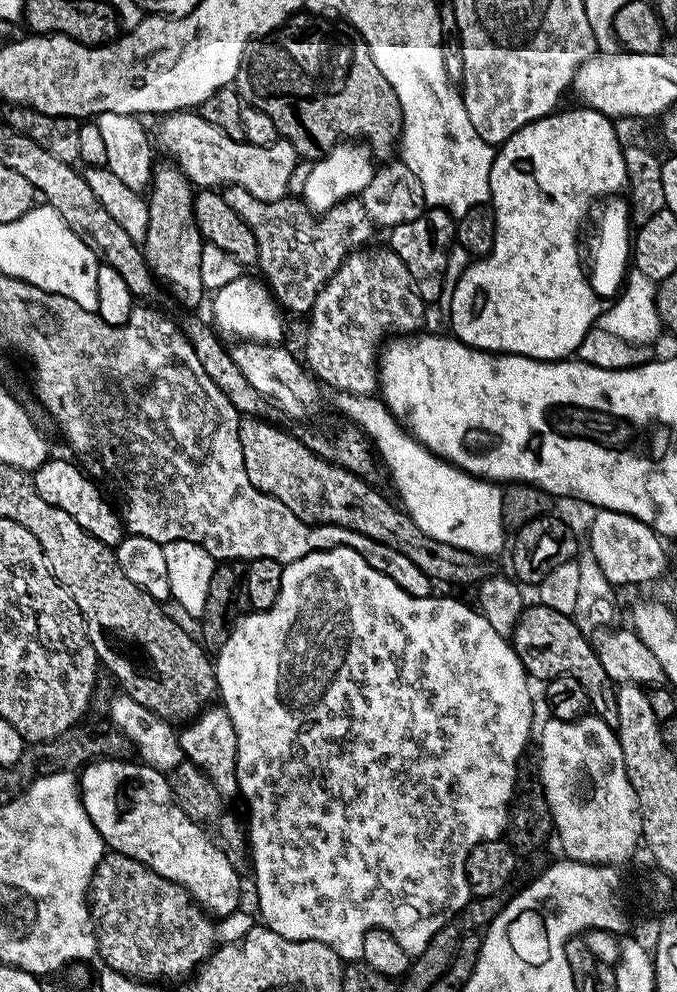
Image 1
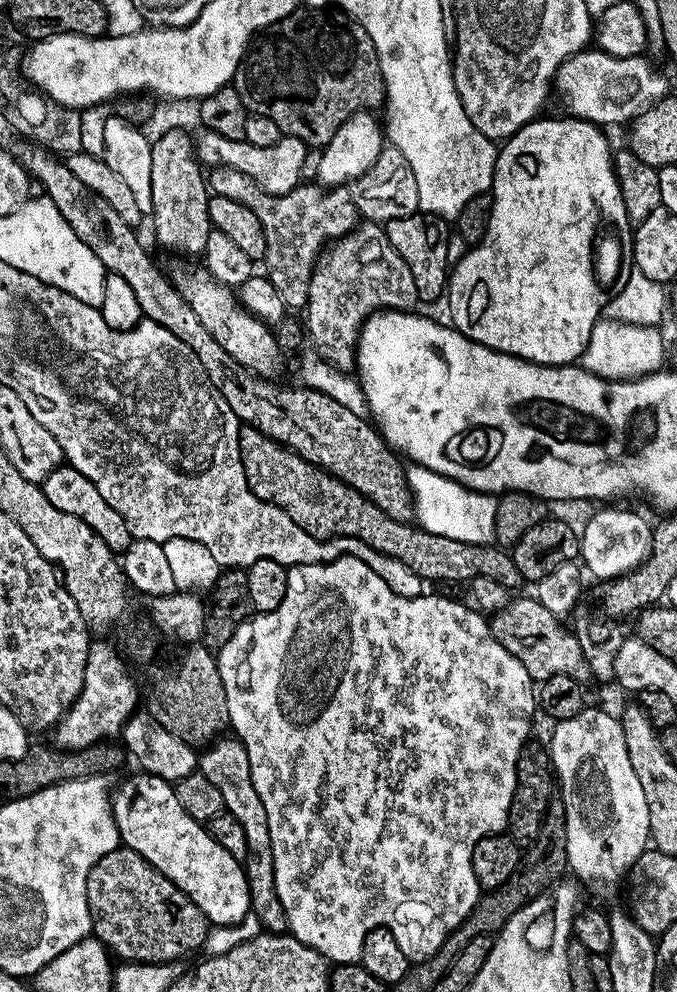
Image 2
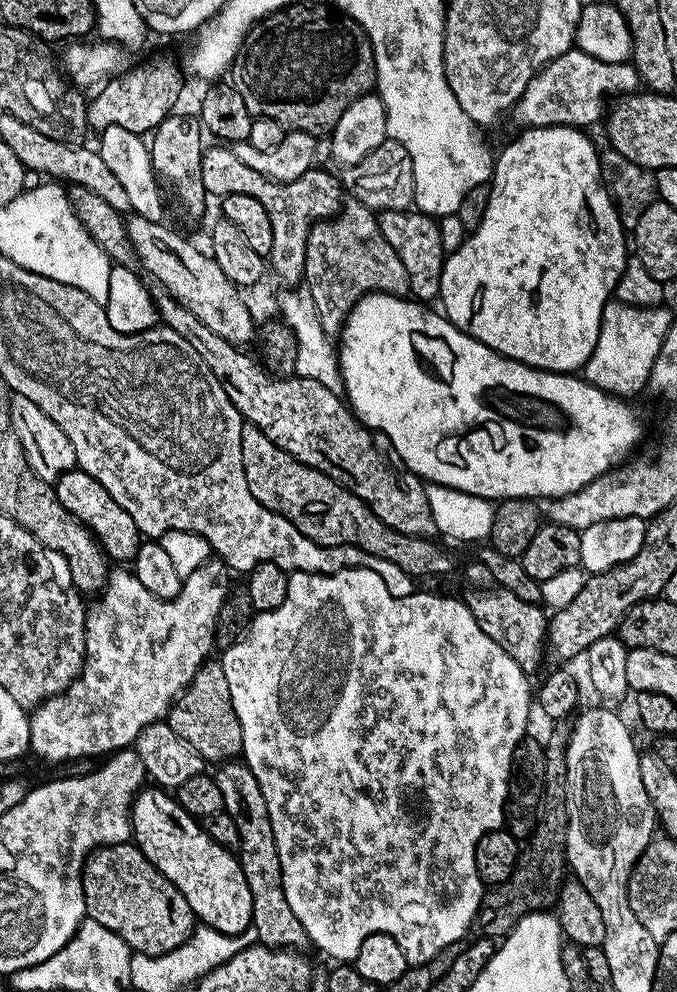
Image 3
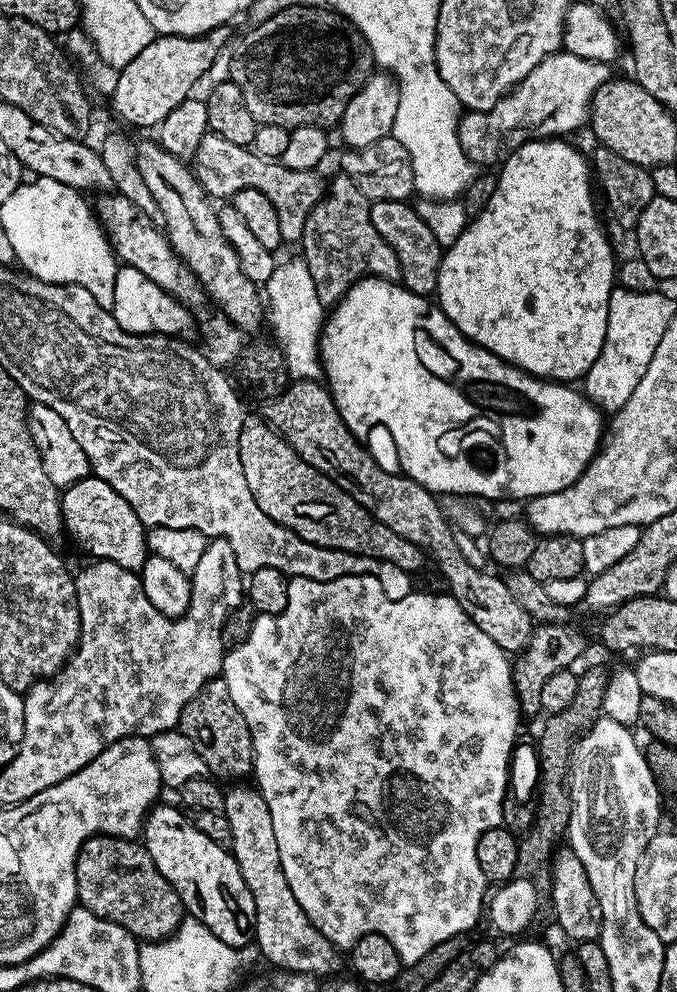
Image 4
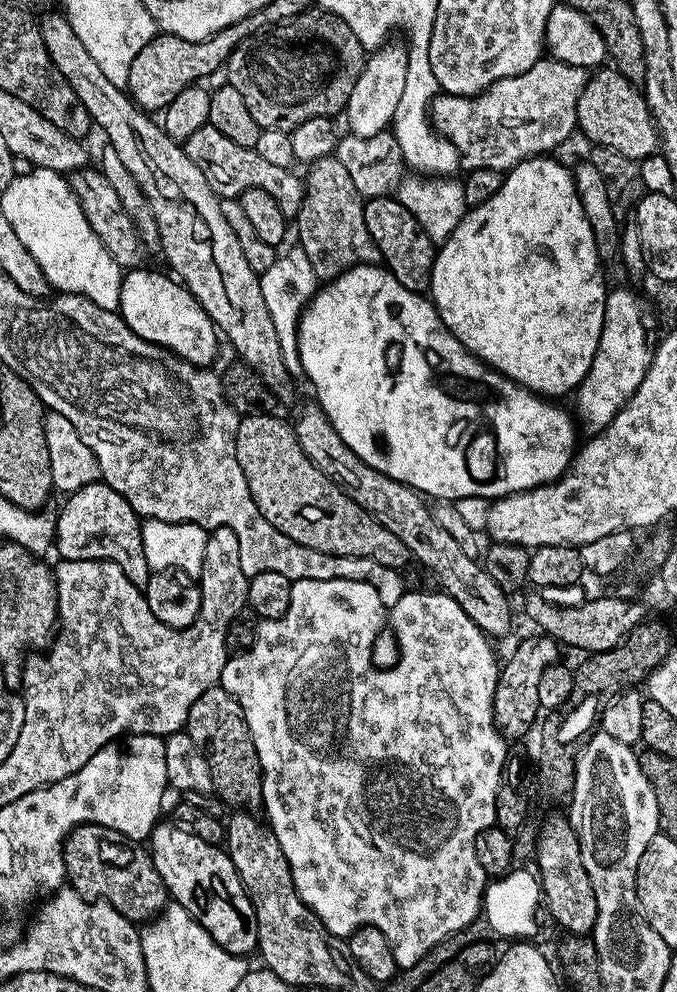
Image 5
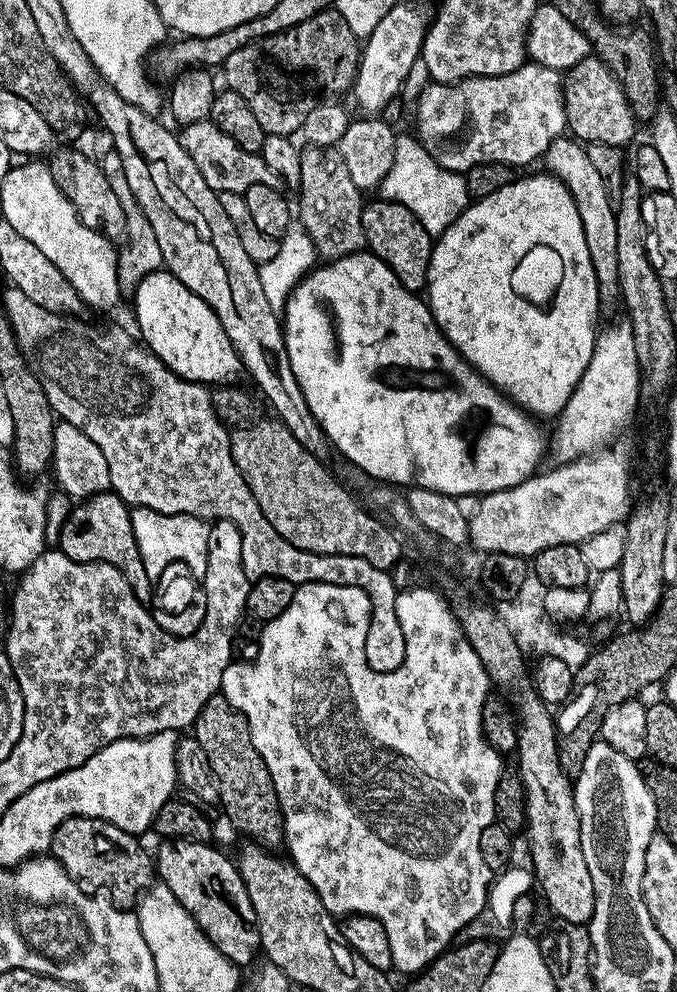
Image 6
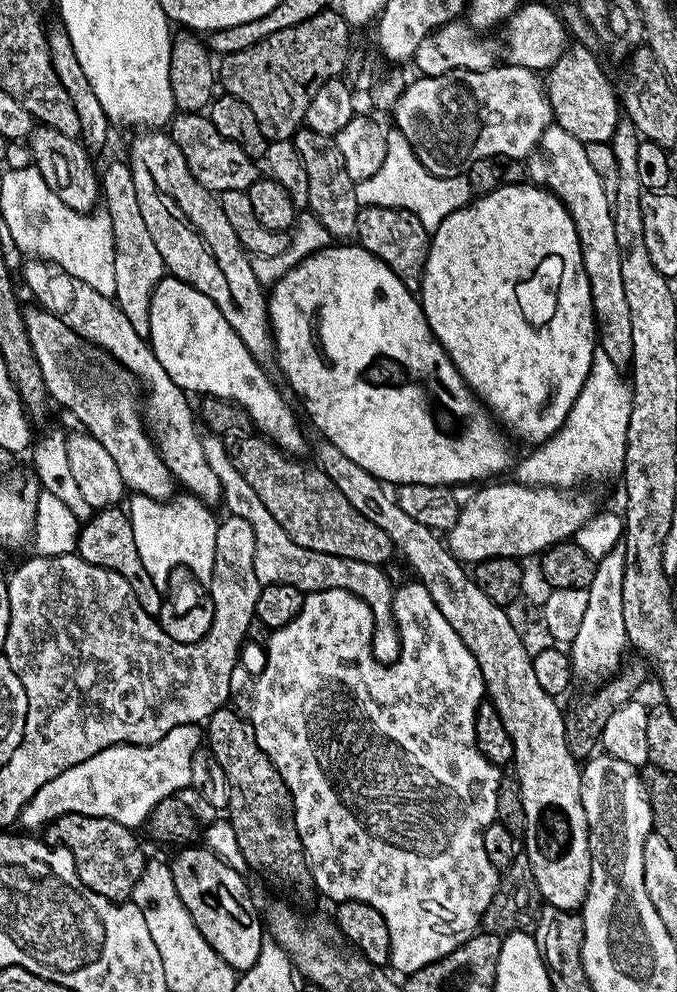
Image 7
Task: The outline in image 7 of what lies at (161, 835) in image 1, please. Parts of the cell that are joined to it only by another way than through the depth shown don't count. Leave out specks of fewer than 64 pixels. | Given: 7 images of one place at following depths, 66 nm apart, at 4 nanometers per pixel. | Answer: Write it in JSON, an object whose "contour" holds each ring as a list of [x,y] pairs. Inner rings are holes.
{"contour":[[[184,846],[179,849],[176,861],[171,861],[174,890],[182,898],[182,906],[194,918],[194,926],[210,942],[212,949],[224,959],[237,974],[244,973],[258,961],[259,950],[266,937],[261,913],[248,893],[248,884],[241,873],[216,856],[206,846]]]}

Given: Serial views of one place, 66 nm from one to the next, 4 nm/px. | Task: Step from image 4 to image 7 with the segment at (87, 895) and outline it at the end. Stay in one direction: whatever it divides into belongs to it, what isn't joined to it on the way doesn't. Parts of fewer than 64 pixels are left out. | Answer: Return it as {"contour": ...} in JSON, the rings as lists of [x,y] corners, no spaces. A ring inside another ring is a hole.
{"contour":[[[66,814],[52,821],[43,829],[42,836],[47,843],[70,850],[80,875],[81,885],[87,891],[106,898],[124,902],[131,897],[134,886],[142,874],[146,855],[136,841],[137,833],[105,816]]]}

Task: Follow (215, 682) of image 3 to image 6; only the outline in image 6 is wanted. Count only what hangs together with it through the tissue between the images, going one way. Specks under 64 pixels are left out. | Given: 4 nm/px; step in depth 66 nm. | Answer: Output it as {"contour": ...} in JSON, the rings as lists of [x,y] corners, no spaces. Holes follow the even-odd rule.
{"contour":[[[222,694],[212,696],[198,714],[194,725],[194,739],[202,746],[202,750],[206,750],[206,758],[210,758],[210,766],[220,787],[219,807],[224,808],[229,822],[238,831],[245,832],[248,835],[245,837],[250,838],[251,843],[259,844],[261,848],[269,850],[279,849],[284,843],[284,815],[276,797],[274,782],[270,778],[270,770],[266,762],[262,762],[262,754],[254,750],[254,742],[250,738],[250,726],[246,722],[244,713]]]}

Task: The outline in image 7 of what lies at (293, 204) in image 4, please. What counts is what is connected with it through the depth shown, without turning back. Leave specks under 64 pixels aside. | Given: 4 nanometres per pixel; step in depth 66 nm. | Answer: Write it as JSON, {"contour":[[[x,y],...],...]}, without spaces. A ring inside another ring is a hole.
{"contour":[[[181,111],[173,115],[170,135],[178,150],[182,150],[182,158],[186,158],[186,166],[190,166],[192,177],[209,192],[219,194],[226,190],[246,190],[258,179],[257,161],[244,153],[242,146],[234,146],[234,142],[222,138],[207,115],[199,111]]]}

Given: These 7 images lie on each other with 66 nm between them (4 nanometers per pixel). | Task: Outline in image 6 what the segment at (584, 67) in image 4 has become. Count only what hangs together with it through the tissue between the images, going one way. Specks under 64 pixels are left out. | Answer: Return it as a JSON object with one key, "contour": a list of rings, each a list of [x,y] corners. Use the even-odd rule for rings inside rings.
{"contour":[[[531,62],[501,76],[471,76],[455,84],[432,82],[415,100],[415,139],[438,166],[461,174],[479,164],[537,163],[550,142],[565,135],[568,123],[561,73]]]}

